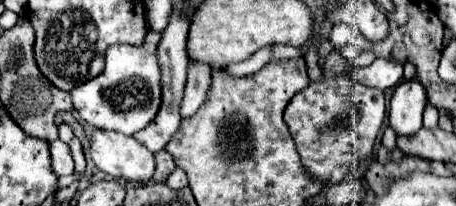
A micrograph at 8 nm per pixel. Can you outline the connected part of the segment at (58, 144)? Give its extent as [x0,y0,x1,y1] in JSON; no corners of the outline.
[51,140,73,176]

